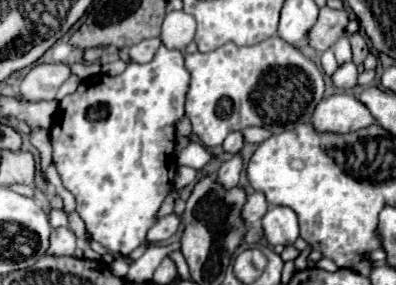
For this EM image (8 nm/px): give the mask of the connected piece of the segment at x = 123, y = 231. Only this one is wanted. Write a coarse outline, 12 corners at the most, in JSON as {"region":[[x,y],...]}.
{"region":[[160,46],[58,104],[54,164],[110,252],[146,242],[190,78]]}

